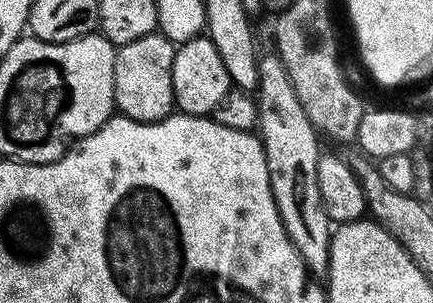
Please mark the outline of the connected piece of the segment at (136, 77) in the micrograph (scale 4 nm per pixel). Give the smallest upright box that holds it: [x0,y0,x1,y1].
[113,31,176,124]

